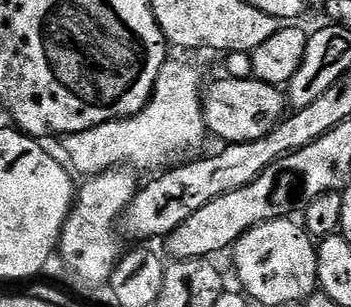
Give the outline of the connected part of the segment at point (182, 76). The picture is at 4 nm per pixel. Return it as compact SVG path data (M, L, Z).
M174 57L167 58L156 77L154 95L148 105L144 105L142 112L127 119L114 119L110 123L96 125L84 133L65 136L61 140L61 154L65 162L79 176L82 174L82 177L125 167L138 173L157 172L165 168L166 159L188 150L189 147L198 147L208 139L202 112L204 87L201 83L202 75L192 64L181 63Z

